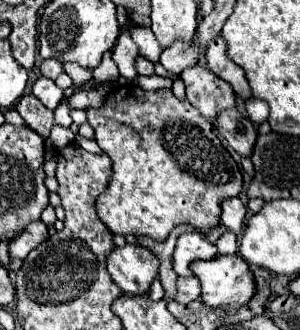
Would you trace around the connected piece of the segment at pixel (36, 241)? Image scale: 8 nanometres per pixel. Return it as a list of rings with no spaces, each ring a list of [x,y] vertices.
[[[37,220],[37,222],[31,222],[23,228],[23,232],[9,244],[9,258],[21,258],[25,260],[27,254],[37,248],[43,240],[47,240],[47,226]]]

